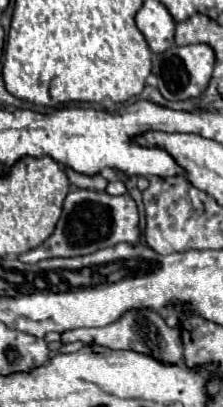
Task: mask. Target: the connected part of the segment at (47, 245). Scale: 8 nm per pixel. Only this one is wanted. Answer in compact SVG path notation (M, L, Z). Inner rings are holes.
M75 189L67 195L63 203L63 213L61 219L57 221L57 227L53 235L43 241L39 247L21 253L17 259L23 263L37 263L41 259L51 259L51 257L77 257L77 255L89 255L95 253L97 249L113 247L121 241L127 243L139 243L141 237L141 227L139 227L139 211L131 195L119 195L111 197L109 193L99 193L91 189Z

